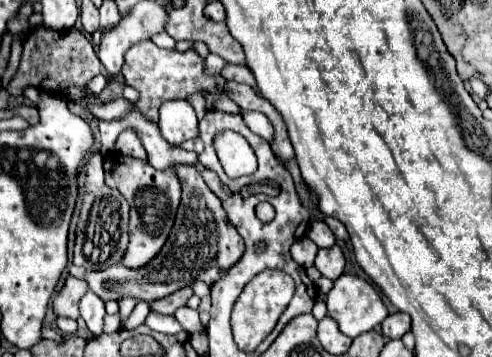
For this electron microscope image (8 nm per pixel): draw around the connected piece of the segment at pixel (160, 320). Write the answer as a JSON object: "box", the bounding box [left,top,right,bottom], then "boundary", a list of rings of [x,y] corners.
{"box":[144,311,182,333],"boundary":[[[151,311],[144,321],[144,325],[148,325],[153,331],[158,331],[158,333],[180,333],[182,327],[176,320],[174,315],[162,315],[162,313],[156,313],[156,311]]]}

